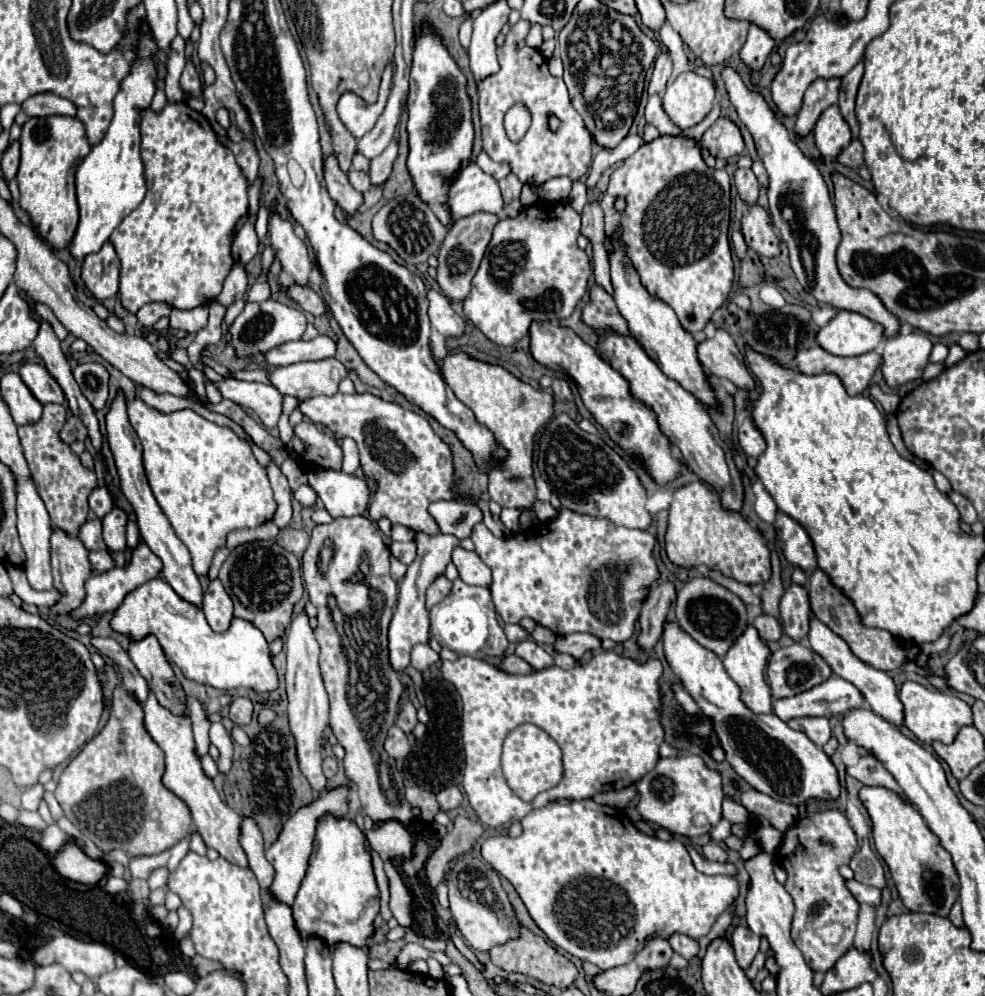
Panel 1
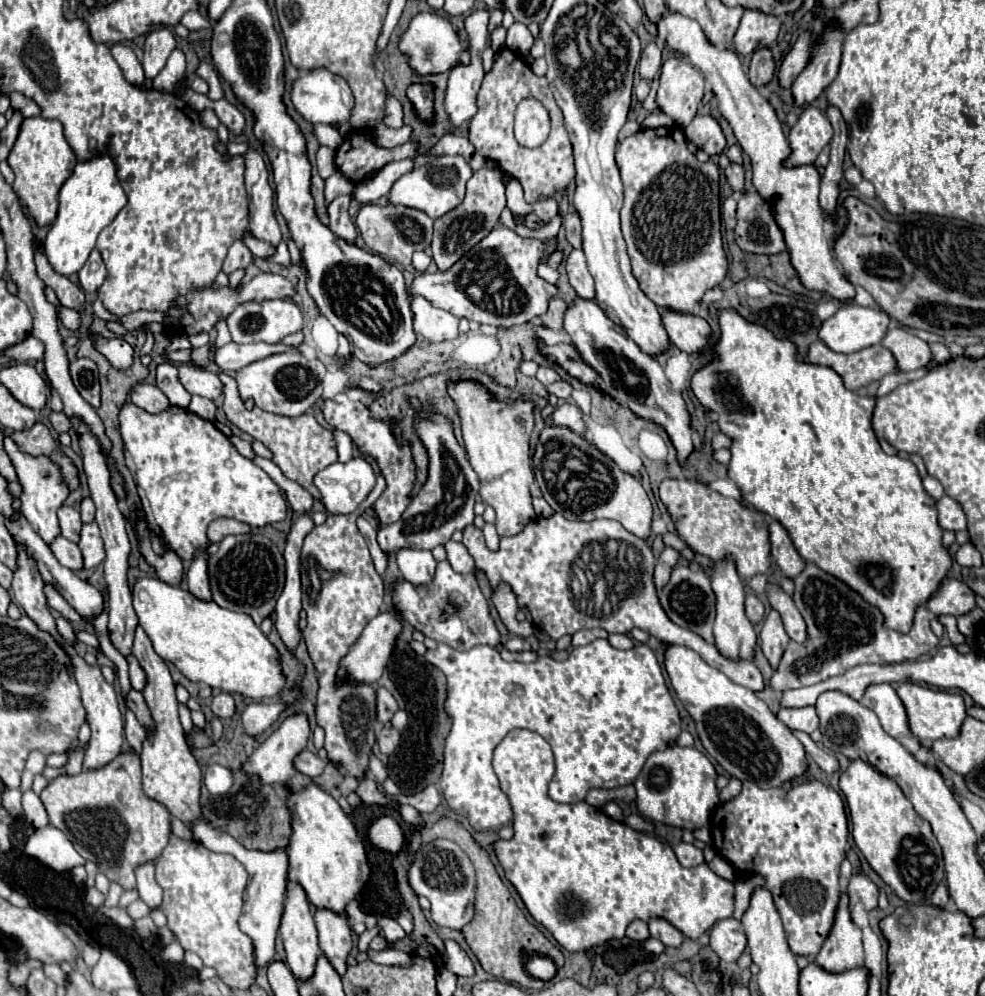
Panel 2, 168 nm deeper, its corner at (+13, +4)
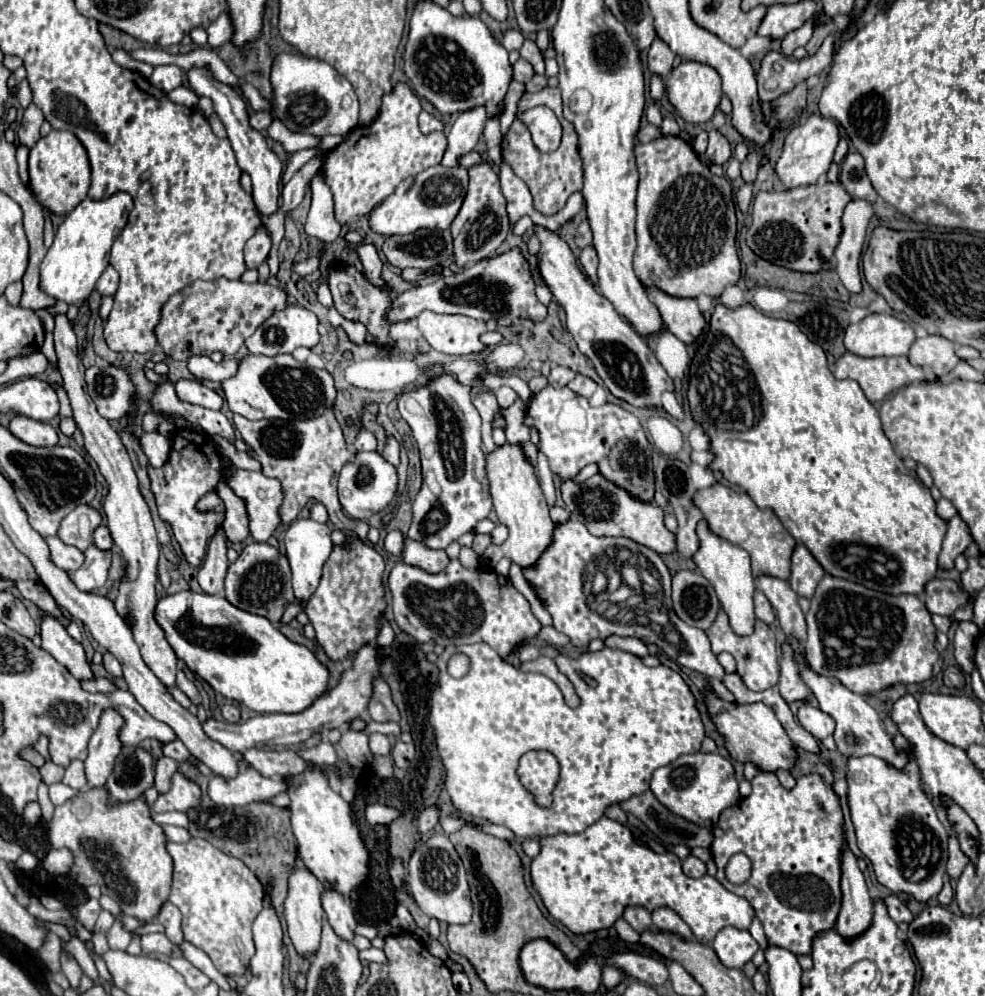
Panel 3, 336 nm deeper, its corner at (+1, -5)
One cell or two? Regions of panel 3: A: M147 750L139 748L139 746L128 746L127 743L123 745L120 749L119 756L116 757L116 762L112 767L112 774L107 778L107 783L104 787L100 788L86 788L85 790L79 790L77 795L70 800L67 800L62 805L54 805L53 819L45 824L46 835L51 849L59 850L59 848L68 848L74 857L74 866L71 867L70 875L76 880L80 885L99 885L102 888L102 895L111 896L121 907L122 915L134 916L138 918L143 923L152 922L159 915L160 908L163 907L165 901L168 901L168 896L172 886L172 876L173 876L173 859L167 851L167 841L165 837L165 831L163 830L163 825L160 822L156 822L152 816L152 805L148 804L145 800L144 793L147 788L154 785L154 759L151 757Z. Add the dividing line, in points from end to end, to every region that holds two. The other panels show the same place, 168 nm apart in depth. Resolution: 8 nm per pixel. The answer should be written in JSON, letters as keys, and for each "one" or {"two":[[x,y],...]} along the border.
{"A":{"two":[[104,786],[107,794],[113,801],[122,800],[124,802],[139,796],[143,797]]}}

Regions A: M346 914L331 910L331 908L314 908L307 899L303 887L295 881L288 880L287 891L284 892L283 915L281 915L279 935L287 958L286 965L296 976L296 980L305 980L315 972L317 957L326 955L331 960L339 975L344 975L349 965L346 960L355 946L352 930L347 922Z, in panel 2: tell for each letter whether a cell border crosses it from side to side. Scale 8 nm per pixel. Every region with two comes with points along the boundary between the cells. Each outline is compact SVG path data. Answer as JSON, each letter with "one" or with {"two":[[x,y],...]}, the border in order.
{"A":{"two":[[315,909],[313,911],[313,918],[317,931],[317,944],[321,953]]}}

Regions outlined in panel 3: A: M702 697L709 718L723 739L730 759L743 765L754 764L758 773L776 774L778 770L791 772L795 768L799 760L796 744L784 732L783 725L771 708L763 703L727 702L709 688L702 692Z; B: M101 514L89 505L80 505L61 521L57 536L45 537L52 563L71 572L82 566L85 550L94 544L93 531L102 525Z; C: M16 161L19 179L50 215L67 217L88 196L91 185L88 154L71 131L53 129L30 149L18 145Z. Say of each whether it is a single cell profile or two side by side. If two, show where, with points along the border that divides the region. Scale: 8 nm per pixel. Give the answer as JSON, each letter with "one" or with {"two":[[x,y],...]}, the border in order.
{"A":"one","B":{"two":[[57,535],[62,541],[77,547],[83,553]]},"C":{"two":[[30,149],[27,153],[28,186]]}}

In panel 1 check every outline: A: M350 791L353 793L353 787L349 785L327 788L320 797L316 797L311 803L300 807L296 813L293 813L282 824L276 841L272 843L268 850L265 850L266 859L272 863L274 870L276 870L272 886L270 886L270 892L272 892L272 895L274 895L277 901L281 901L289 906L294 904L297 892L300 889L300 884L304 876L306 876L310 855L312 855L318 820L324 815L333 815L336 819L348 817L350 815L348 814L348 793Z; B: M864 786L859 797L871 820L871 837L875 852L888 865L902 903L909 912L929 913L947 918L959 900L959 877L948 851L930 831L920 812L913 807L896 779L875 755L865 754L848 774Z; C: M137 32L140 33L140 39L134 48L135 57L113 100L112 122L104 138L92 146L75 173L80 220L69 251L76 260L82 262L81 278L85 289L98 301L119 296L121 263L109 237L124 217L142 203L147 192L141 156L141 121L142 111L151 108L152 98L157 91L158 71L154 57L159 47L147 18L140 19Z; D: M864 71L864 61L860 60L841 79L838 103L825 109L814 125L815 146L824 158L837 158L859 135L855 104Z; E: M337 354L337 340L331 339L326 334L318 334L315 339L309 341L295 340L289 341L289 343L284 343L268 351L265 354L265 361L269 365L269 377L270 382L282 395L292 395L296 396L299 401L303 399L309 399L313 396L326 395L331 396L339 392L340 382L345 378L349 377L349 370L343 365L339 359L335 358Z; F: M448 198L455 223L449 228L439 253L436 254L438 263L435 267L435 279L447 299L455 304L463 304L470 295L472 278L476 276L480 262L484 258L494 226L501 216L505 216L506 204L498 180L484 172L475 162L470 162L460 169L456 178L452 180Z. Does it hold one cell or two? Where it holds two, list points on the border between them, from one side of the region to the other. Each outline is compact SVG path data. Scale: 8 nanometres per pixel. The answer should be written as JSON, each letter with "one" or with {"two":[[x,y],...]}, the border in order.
{"A":"one","B":{"two":[[868,786],[884,786],[894,792],[905,803],[912,806]]},"C":{"two":[[108,240],[98,250],[90,253],[82,262]]},"D":{"two":[[836,104],[839,106],[844,120],[851,128],[853,137]]},"E":{"two":[[334,357],[302,360],[291,364],[270,367]]},"F":{"two":[[499,217],[493,213],[480,211],[455,220]]}}

